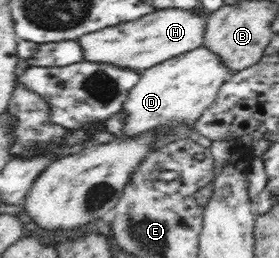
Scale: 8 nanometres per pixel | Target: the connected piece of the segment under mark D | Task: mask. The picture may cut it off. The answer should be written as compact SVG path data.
M203 45L145 69L140 72L137 84L129 91L122 104L122 112L126 117L120 135L135 138L145 132L152 132L152 146L155 150L181 139L191 139L203 146L209 146L211 142L195 130L194 124L211 106L230 75L231 72L223 61Z

